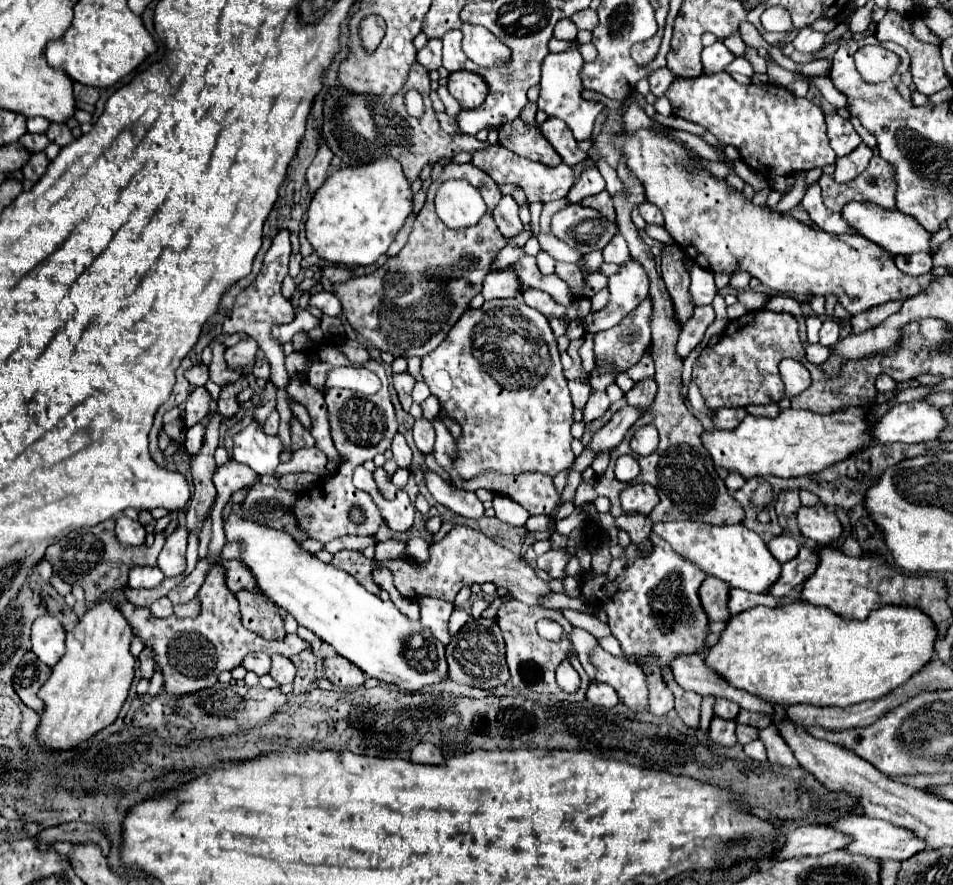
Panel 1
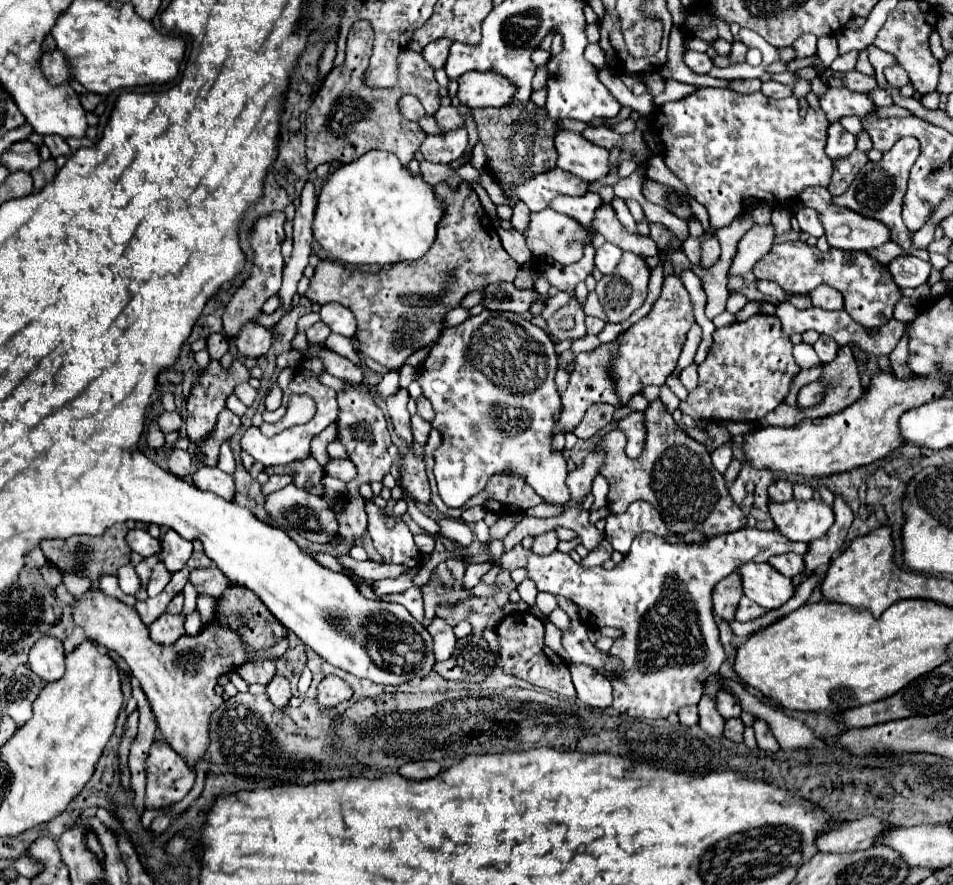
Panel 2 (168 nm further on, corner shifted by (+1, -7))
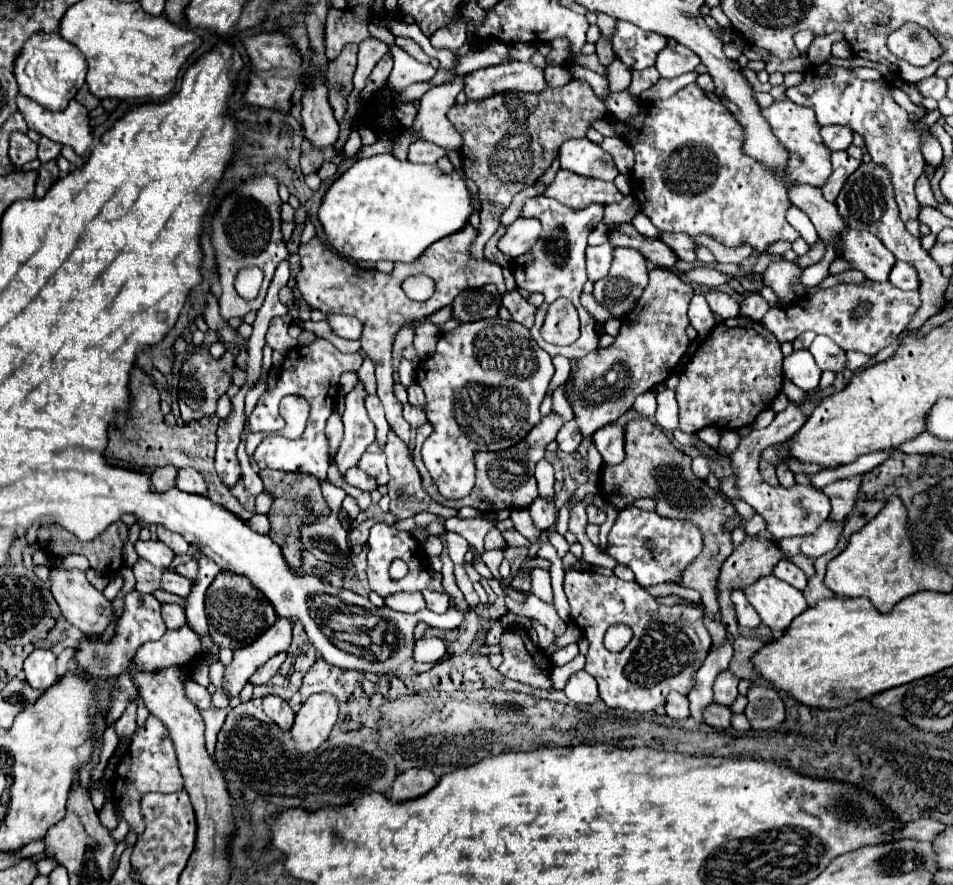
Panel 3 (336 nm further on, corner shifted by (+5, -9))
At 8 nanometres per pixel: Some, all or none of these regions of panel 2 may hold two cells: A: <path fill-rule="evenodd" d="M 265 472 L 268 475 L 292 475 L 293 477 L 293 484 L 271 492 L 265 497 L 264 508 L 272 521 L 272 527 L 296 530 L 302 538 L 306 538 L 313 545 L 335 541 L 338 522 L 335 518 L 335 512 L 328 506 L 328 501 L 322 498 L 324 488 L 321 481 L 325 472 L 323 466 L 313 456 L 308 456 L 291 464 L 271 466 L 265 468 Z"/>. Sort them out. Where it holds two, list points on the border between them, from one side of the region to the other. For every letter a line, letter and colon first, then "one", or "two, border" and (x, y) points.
A: two, border (293, 484), (308, 490), (322, 496)

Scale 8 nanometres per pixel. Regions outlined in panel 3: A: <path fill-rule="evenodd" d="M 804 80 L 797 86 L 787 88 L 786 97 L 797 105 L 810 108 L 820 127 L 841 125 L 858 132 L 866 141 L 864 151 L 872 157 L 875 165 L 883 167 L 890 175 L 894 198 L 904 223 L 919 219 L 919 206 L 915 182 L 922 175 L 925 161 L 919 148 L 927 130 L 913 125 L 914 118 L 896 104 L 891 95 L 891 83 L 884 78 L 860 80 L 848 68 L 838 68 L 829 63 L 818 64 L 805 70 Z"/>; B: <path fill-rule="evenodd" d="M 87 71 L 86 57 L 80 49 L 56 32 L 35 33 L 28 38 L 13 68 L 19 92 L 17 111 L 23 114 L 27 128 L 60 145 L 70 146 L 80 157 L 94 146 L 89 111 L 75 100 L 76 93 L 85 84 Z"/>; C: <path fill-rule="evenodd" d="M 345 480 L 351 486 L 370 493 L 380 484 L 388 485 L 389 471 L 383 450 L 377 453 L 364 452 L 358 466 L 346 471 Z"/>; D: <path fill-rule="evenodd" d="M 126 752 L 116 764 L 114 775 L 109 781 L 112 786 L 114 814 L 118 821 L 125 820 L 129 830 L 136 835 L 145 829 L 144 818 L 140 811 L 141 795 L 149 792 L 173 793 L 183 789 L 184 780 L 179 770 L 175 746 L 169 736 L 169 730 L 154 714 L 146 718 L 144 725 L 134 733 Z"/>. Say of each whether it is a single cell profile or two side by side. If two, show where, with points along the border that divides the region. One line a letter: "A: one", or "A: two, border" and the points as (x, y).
A: one
B: two, border (19, 95), (25, 95), (52, 111), (63, 109), (74, 99)
C: two, border (357, 467), (369, 474), (378, 485)
D: one

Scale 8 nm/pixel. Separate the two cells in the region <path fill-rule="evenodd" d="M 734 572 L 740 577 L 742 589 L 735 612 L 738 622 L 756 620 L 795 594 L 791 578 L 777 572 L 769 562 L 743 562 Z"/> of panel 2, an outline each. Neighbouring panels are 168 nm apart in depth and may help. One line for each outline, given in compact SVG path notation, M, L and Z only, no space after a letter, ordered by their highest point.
M743 562L734 572L740 577L742 594L752 600L752 603L766 608L766 611L774 608L778 609L795 594L795 587L791 578L784 576L781 572L777 572L776 568L773 568L769 562Z
M742 594L735 612L735 619L742 623L750 622L751 620L760 618L760 616L764 616L766 612L766 608L762 608L760 605L752 603L752 600Z

